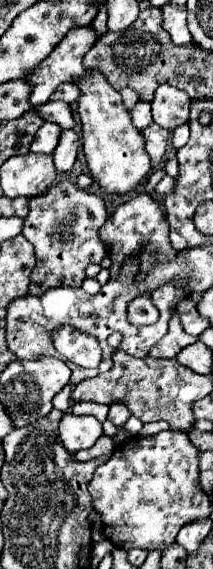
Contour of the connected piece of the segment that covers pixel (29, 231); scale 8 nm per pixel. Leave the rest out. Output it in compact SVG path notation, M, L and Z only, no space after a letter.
M64 179L56 185L52 185L44 195L30 199L30 213L24 221L22 235L34 245L36 251L36 267L30 275L30 295L42 295L52 287L80 287L86 279L86 267L90 263L100 263L106 257L106 247L98 237L100 227L106 223L108 211L106 203L100 195L88 193L80 187L76 187L74 181Z

